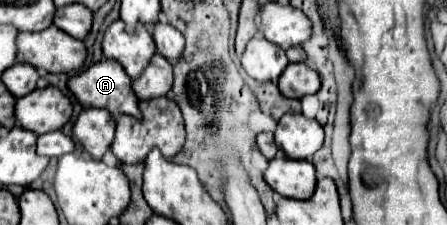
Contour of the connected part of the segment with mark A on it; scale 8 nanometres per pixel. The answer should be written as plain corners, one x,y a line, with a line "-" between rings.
103,60
89,68
83,68
79,74
69,78
67,86
73,92
73,96
81,102
83,108
103,108
103,110
109,110
113,116
129,114
129,116
141,118
141,112
137,106
139,98
135,96
135,92
131,88
131,78
127,76
125,68
115,60

